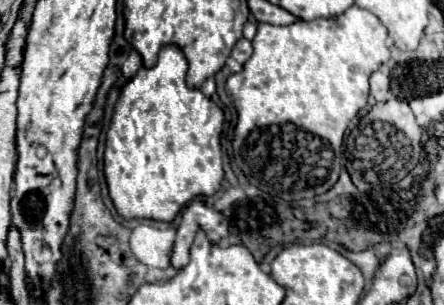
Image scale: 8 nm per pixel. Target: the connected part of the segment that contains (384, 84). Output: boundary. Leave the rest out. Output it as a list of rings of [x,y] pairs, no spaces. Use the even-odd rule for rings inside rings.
[[[374,72],[370,76],[370,94],[376,98],[376,102],[386,102],[392,98],[390,86],[388,86],[388,76],[382,72]]]

